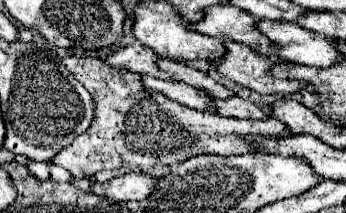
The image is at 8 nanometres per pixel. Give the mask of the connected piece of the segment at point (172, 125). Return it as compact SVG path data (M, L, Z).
M63 56L63 64L95 98L95 118L89 130L77 136L71 146L53 158L53 164L67 168L77 180L89 180L101 170L113 170L119 166L143 170L153 164L179 164L199 154L255 154L259 150L251 142L245 142L245 136L283 138L285 134L291 134L289 128L277 118L239 120L191 110L165 98L161 92L141 86L143 82L139 74L113 68L105 60Z

